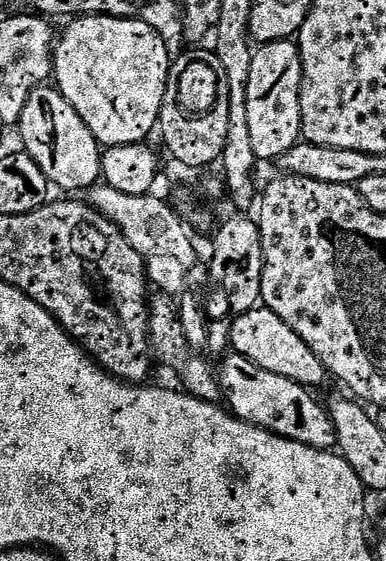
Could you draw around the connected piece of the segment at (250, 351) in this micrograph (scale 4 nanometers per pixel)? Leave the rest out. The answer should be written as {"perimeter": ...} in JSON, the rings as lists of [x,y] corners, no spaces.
{"perimeter":[[[253,307],[248,313],[235,318],[232,325],[232,345],[235,356],[250,359],[258,367],[266,371],[274,371],[274,375],[282,375],[282,379],[290,379],[305,387],[320,385],[326,380],[326,372],[318,355],[306,347],[306,343],[294,332],[274,311],[263,307]]]}

